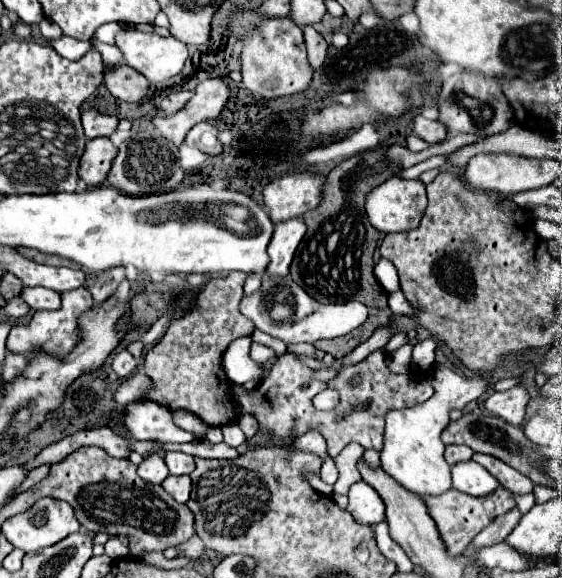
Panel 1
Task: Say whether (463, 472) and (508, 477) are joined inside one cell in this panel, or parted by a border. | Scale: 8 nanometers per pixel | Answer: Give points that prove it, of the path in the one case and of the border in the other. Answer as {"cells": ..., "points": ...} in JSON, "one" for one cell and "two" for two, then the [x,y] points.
{"cells":"two","points":[[472,460],[487,469],[499,482],[500,486]]}

